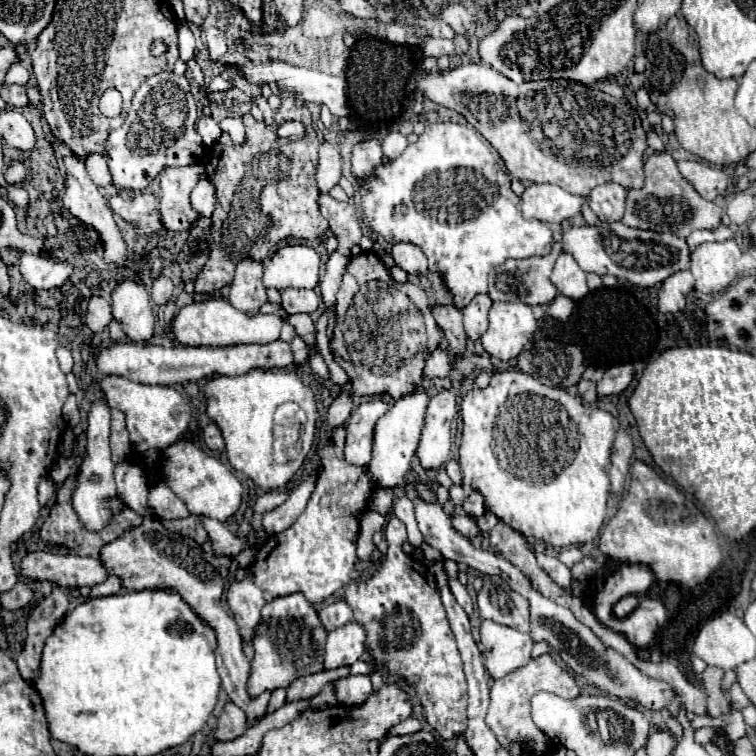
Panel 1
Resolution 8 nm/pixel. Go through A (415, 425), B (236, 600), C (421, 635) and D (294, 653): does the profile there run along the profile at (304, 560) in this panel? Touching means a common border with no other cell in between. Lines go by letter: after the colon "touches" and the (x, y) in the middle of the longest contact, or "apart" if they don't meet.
A: touches (372, 476)
B: touches (254, 584)
C: touches (352, 581)
D: touches (293, 593)

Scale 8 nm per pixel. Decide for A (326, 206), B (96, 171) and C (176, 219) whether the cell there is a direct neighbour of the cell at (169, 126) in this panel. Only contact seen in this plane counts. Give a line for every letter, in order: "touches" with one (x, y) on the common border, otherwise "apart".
A: apart
B: touches (109, 170)
C: touches (178, 166)

